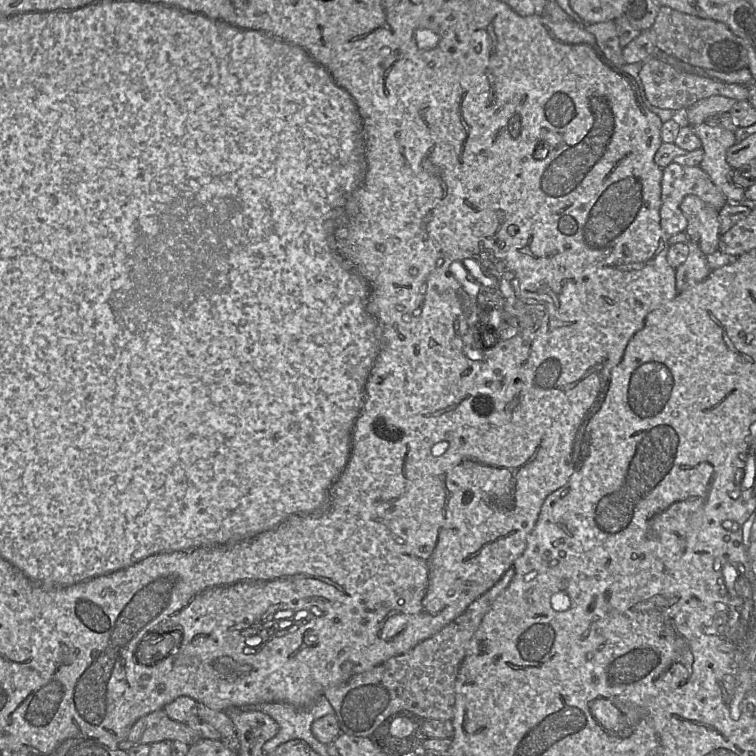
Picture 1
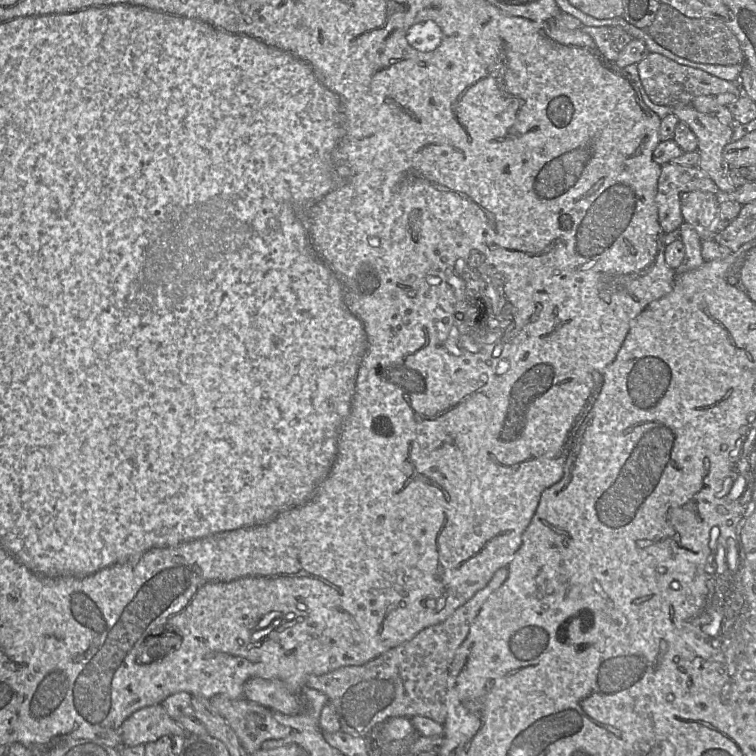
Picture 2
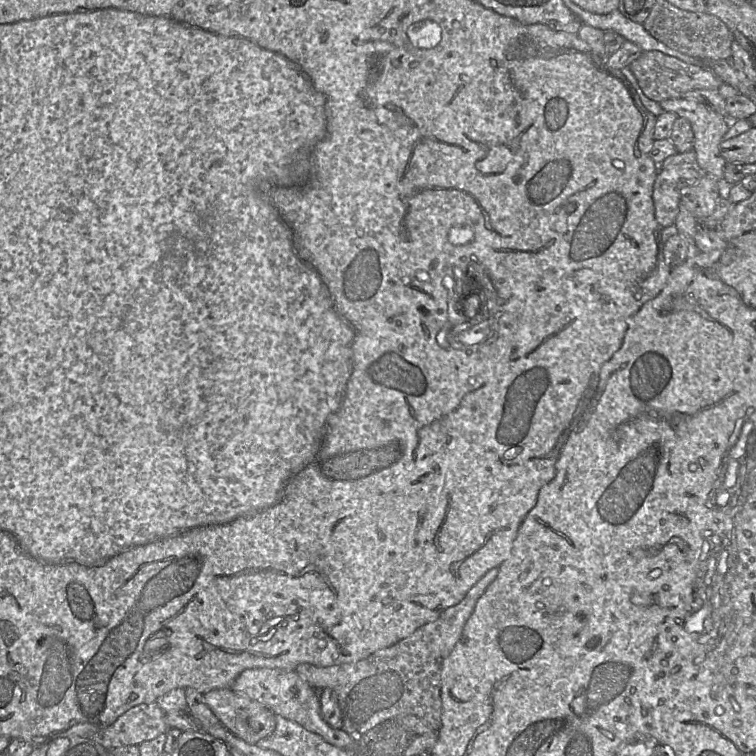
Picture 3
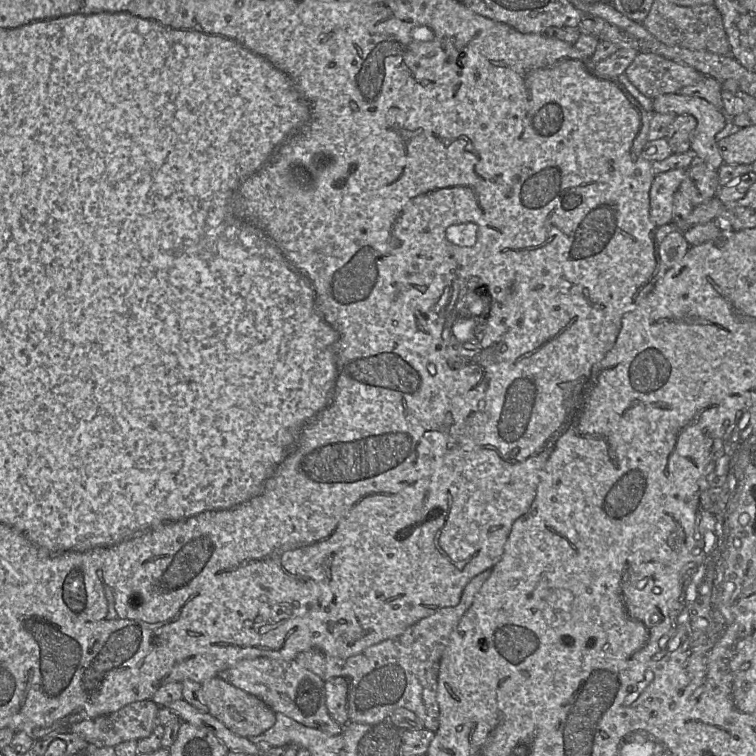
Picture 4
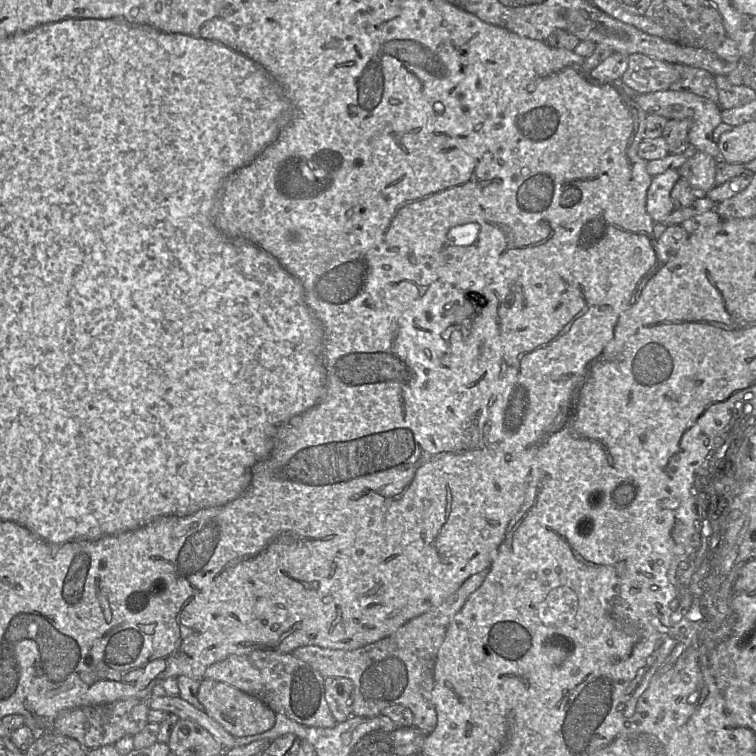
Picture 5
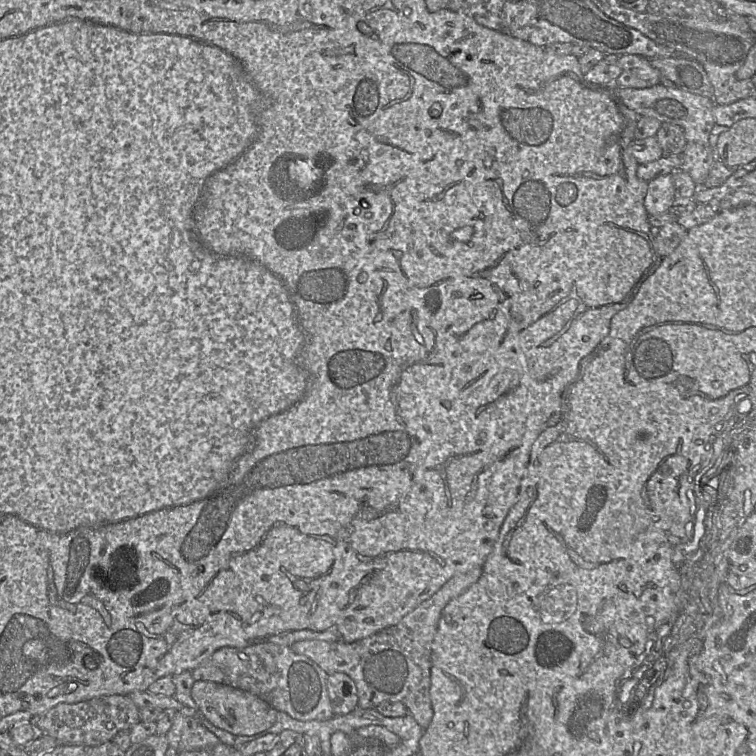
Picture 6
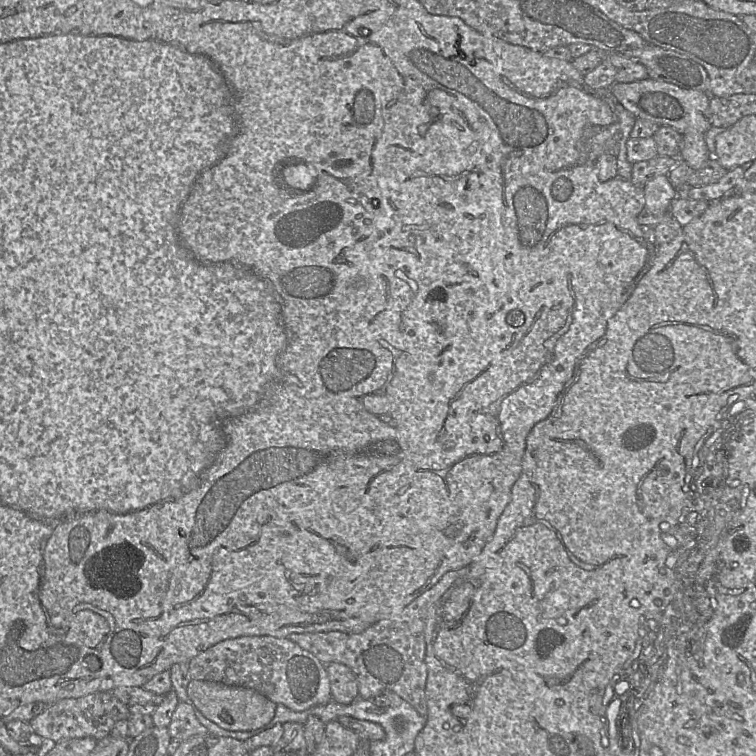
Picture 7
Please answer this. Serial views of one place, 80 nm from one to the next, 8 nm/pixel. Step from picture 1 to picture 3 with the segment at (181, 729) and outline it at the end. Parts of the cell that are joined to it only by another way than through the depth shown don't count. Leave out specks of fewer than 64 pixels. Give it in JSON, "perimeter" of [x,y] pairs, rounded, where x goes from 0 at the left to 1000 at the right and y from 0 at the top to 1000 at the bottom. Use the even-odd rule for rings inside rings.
{"perimeter":[[[189,930],[164,942],[146,960],[131,967],[124,979],[143,992],[159,987],[185,985],[202,979],[222,963],[220,942],[209,930]]]}

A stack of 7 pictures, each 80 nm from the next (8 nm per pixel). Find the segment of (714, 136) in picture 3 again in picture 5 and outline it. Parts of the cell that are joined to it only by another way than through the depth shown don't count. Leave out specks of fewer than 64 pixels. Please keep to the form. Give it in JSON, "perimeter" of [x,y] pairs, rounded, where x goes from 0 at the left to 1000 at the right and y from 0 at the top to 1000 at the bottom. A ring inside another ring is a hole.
{"perimeter":[[[889,118],[864,123],[844,124],[839,132],[848,142],[848,144],[857,151],[874,152],[885,159],[913,159],[915,165],[910,176],[910,184],[915,198],[931,201],[948,212],[954,209],[950,192],[943,185],[943,175],[946,169],[955,161],[954,148],[956,144],[951,138],[914,122],[896,120]]]}

